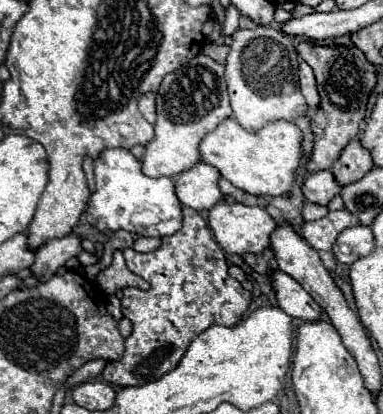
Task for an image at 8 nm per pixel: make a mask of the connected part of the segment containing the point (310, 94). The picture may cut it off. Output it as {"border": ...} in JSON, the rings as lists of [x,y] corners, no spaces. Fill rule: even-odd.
{"border":[[[307,62],[299,64],[299,86],[301,86],[301,92],[303,92],[309,108],[317,108],[319,94],[317,94],[317,88],[315,88],[313,70],[311,70],[311,66]]]}

